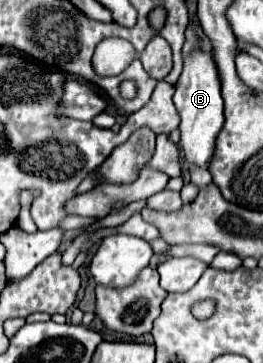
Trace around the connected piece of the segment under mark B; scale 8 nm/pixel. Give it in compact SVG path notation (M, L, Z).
M201 34L201 46L183 60L183 72L175 84L173 102L181 116L181 126L179 126L181 128L181 148L183 148L187 162L207 168L211 154L213 154L215 138L223 126L223 98L221 98L219 70L213 60L211 44L205 34Z

